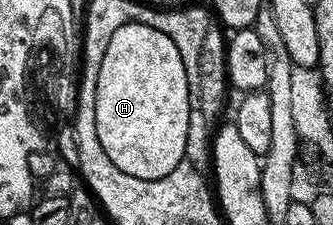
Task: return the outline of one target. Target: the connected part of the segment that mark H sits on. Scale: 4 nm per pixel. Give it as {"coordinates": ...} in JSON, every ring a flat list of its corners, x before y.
{"coordinates":[[128,23,115,29,115,33,111,33,111,41,107,41,105,46,103,65,99,65,95,113,99,145,103,145,107,157,111,157,123,173,131,173,131,177,167,177,167,173,185,159,186,114,185,70,183,57,177,55,175,41,151,25]]}

